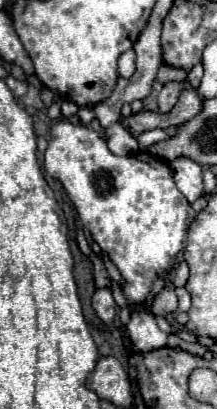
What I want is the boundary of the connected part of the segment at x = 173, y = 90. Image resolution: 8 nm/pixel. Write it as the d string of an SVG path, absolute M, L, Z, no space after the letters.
M180 82L164 84L162 92L158 94L158 108L160 108L160 112L170 112L170 108L174 108L178 96L180 96Z

